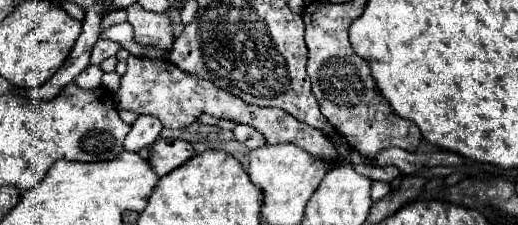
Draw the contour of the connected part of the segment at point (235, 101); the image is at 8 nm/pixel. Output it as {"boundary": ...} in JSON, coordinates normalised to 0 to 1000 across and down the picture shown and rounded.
{"boundary":[[[253,244],[245,262],[245,316],[234,360],[234,396],[222,413],[222,458],[226,458],[226,484],[261,493],[268,511],[295,511],[326,573],[349,573],[380,538],[388,502],[403,502],[419,529],[438,520],[442,538],[492,564],[500,591],[512,600],[515,636],[523,644],[569,636],[573,653],[581,653],[604,698],[616,698],[631,724],[654,724],[654,680],[647,644],[639,636],[639,618],[627,609],[624,582],[573,538],[546,484],[481,467],[469,440],[454,431],[450,413],[438,413],[434,396],[415,387],[407,360],[396,360],[388,342],[376,342],[373,324],[342,307],[338,289],[330,289],[330,271],[319,271],[319,262],[284,262],[284,253]]]}

